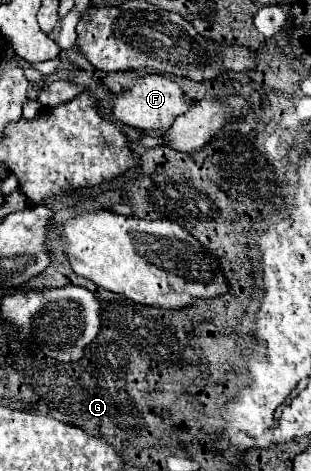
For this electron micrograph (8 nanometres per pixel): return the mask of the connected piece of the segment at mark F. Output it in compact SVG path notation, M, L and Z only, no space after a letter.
M152 74L152 76L138 78L138 82L132 90L116 96L114 118L120 120L122 124L132 126L132 128L158 134L158 130L166 130L166 126L170 126L174 122L176 114L186 114L186 110L190 110L192 102L194 100L190 100L174 80L170 80L166 76Z

